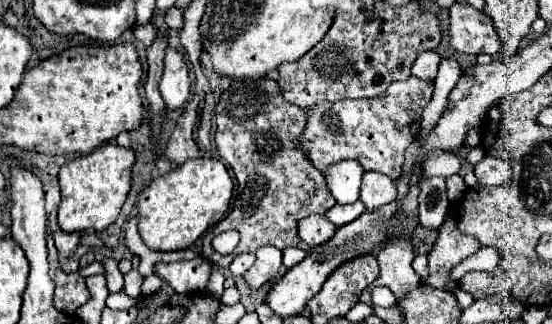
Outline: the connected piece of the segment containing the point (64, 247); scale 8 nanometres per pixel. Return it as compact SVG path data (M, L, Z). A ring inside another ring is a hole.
M54 210L50 214L50 224L48 226L50 226L52 234L54 234L54 242L56 242L56 248L58 248L58 256L70 258L76 252L78 244L80 244L80 234L78 232L72 232L72 234L62 232L60 226L58 226L58 222L56 222L56 212Z

